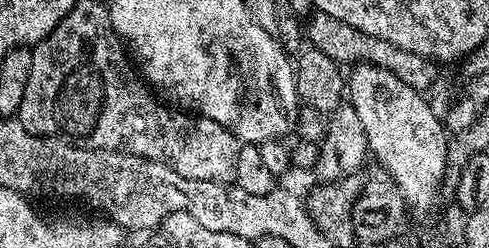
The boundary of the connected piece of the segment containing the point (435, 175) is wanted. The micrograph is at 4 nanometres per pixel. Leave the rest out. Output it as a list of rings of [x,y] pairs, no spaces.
[[[356,63],[350,68],[345,87],[349,92],[349,103],[361,119],[364,135],[368,138],[368,149],[374,162],[391,175],[400,191],[436,191],[443,186],[443,174],[447,168],[448,132],[443,120],[426,103],[424,92],[409,89],[401,77],[393,77],[389,69],[381,69],[372,63]]]

